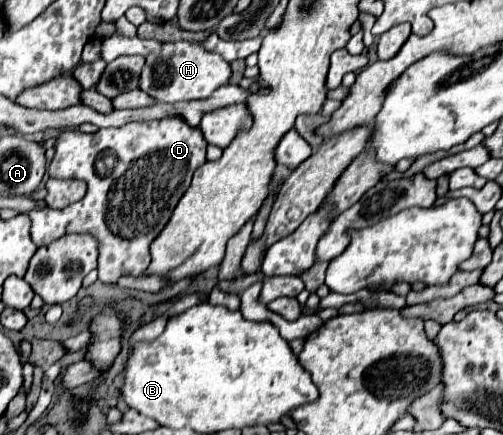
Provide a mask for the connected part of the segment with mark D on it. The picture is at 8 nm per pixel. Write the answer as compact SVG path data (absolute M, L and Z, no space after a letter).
M165 118L159 122L131 122L123 128L101 128L95 134L83 134L79 130L63 130L57 146L55 158L49 164L51 178L77 178L85 180L89 190L79 202L65 206L61 210L31 210L31 238L37 246L47 246L49 242L65 234L89 232L99 240L99 280L103 284L115 284L123 276L145 276L151 262L149 246L161 234L163 226L169 222L177 202L191 184L193 172L205 162L207 142L199 128L187 126L181 118Z

